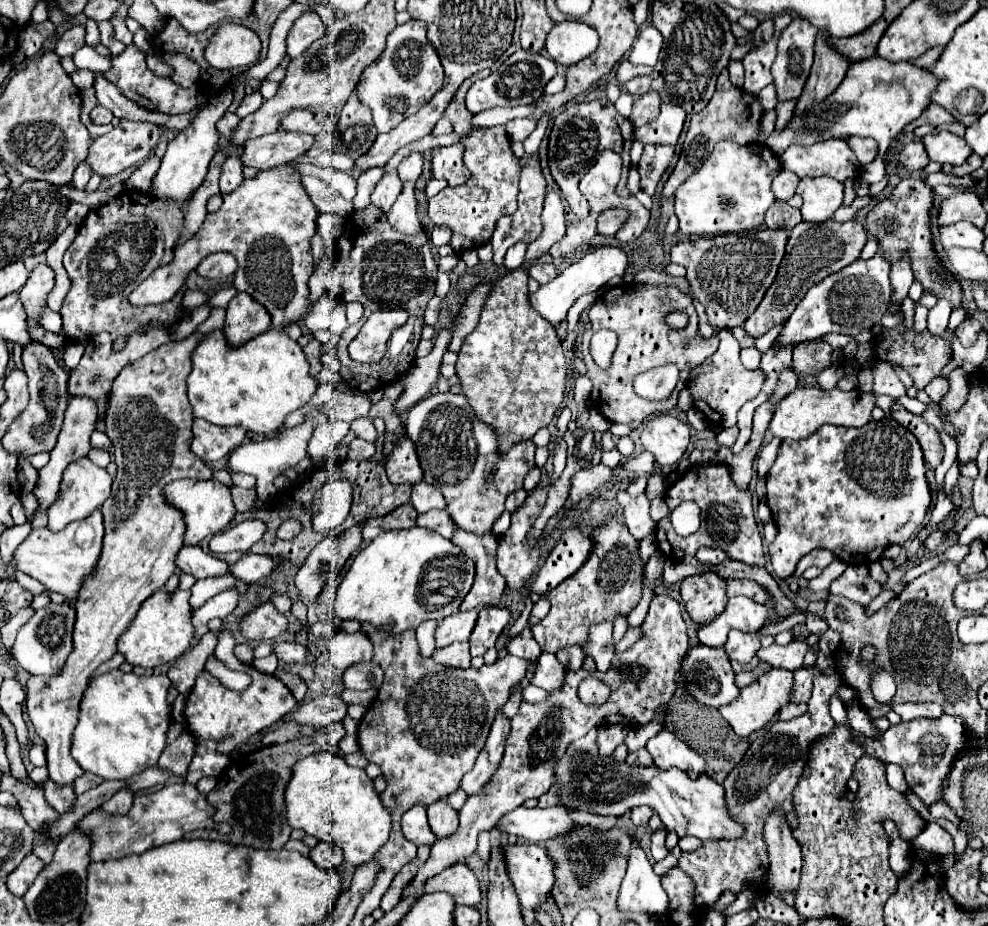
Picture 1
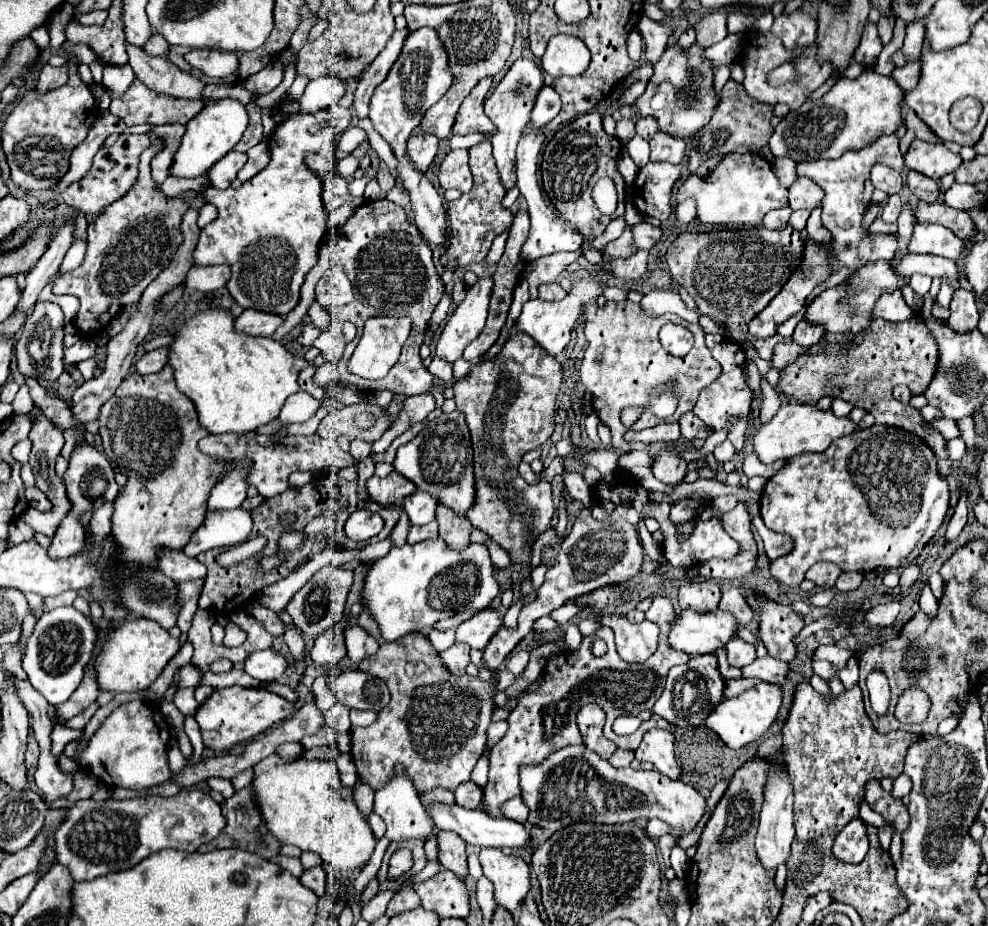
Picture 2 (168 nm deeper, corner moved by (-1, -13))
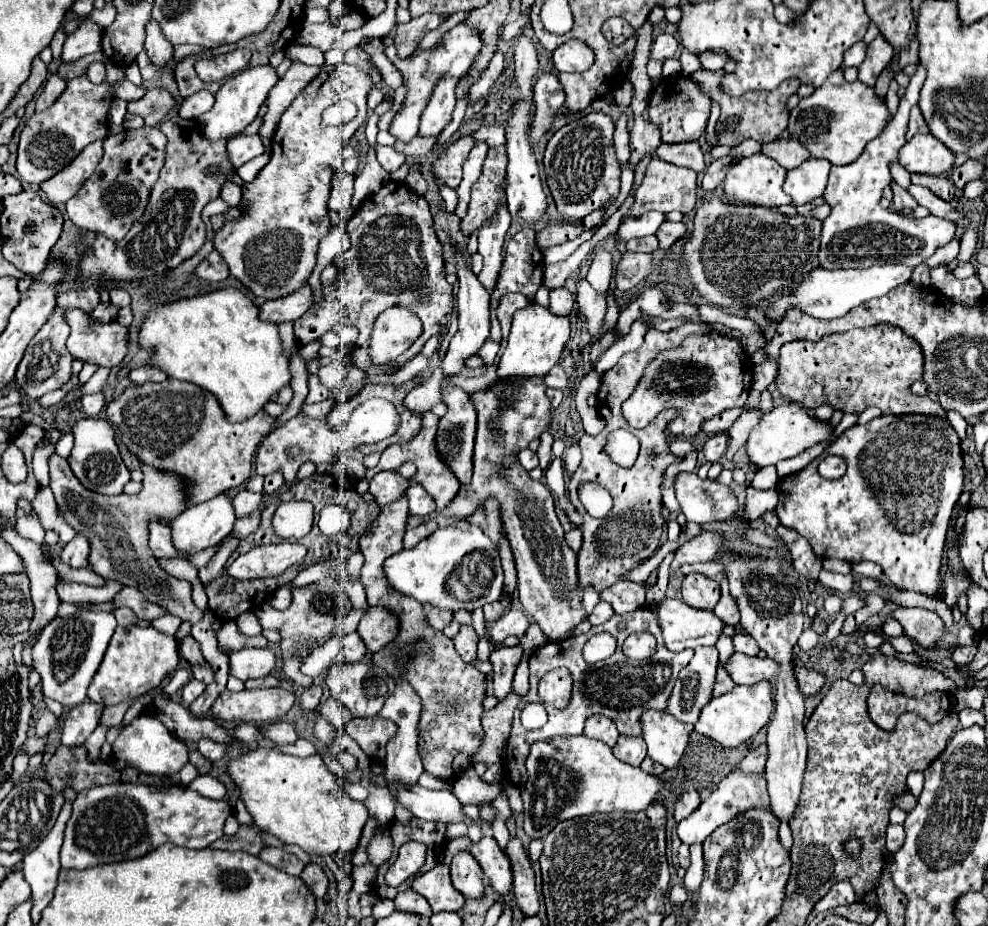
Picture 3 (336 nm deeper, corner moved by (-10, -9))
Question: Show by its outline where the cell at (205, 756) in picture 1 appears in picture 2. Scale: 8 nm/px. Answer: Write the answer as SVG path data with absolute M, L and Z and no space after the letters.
M188 687L188 689L184 689L184 691L178 691L176 695L174 695L174 705L180 709L180 713L184 713L186 717L188 715L194 715L196 713L196 709L200 707L198 703L196 703L196 699L194 699L194 687Z

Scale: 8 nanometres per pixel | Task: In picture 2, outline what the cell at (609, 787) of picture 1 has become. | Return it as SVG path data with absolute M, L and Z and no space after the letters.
M584 745L554 751L538 765L524 765L520 775L522 799L530 807L528 823L552 831L578 821L616 825L656 817L668 827L682 831L682 835L688 835L706 813L706 799L692 785L670 779L658 771L634 771L632 767L616 769Z

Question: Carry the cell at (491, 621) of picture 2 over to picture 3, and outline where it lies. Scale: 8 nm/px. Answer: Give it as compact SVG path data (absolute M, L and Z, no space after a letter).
M511 607L507 613L503 613L495 623L489 625L493 643L501 643L505 637L521 637L529 629L529 619L519 607Z

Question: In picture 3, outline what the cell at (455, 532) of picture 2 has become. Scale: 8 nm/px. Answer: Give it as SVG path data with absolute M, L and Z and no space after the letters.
M423 413L423 427L421 427L421 431L419 431L419 435L417 437L413 437L409 443L403 444L394 444L389 446L383 455L381 455L381 459L379 459L379 463L373 467L373 469L367 469L367 473L365 473L365 479L367 481L371 481L371 477L375 477L375 473L379 473L379 471L388 471L388 470L397 470L403 463L412 462L415 463L417 468L415 474L415 481L419 483L419 485L423 485L425 487L425 491L435 499L435 503L437 503L437 509L441 511L443 507L447 507L449 503L451 503L451 499L457 495L457 491L459 491L459 481L457 481L457 477L451 473L451 469L447 469L447 465L443 463L443 459L439 457L439 451L435 449L435 433L437 433L437 423L439 423L439 417L435 417L433 413Z

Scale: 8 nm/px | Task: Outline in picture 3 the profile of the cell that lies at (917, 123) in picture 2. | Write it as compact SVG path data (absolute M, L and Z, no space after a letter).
M913 105L913 107L911 107L911 115L909 115L907 139L911 139L911 137L913 137L913 135L917 135L917 133L929 133L929 127L927 127L927 123L925 123L925 119L923 119L923 115L921 115L919 107L917 107L917 105Z

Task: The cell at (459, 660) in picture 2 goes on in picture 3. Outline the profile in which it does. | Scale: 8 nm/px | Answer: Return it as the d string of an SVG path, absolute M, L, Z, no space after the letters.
M461 625L459 633L453 637L453 645L455 645L457 653L467 663L471 663L477 657L477 643L479 643L479 635L469 625Z

